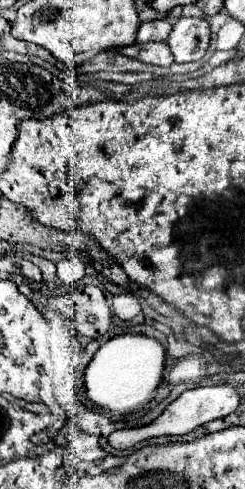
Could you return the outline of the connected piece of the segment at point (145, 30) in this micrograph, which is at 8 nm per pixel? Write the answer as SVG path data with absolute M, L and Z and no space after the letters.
M158 18L158 20L150 20L150 22L142 22L138 28L138 36L136 42L144 44L144 42L162 42L168 38L170 32L170 22L166 18Z

